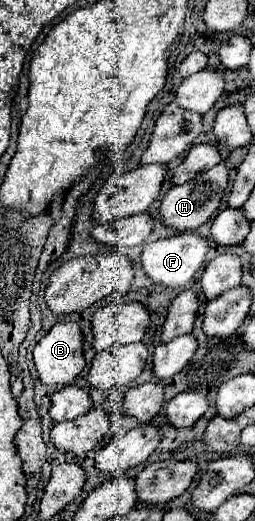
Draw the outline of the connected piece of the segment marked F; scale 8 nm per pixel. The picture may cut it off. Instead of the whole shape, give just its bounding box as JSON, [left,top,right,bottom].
[140,231,208,289]

